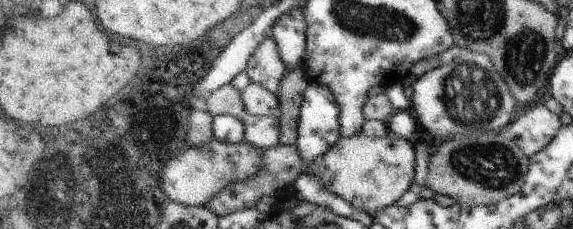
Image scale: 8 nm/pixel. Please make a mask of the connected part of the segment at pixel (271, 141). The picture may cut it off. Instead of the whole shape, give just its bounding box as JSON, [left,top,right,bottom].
[241,113,279,149]

